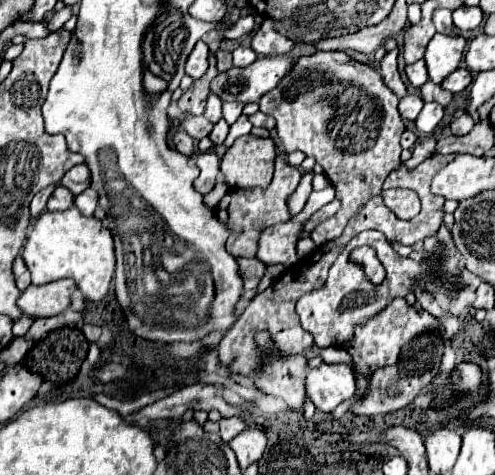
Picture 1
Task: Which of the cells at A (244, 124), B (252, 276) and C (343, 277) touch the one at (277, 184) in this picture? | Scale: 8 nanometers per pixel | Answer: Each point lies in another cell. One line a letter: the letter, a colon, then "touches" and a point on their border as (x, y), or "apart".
A: apart
B: touches (247, 257)
C: apart

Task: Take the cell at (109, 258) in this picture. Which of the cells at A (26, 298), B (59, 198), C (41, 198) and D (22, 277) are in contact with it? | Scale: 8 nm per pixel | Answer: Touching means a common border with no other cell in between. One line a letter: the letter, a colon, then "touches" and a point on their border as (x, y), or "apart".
A: touches (56, 281)
B: touches (58, 211)
C: touches (39, 215)
D: touches (27, 267)

